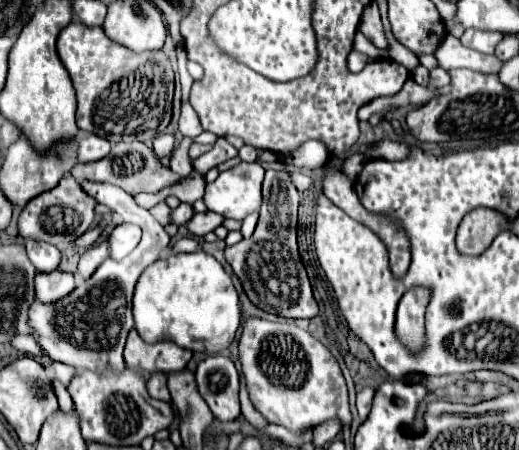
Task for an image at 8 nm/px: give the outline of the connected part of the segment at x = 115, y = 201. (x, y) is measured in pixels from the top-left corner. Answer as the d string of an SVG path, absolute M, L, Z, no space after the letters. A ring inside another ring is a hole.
M80 182L82 190L92 194L98 204L108 206L110 210L118 210L120 218L144 228L144 236L136 250L126 256L122 262L106 260L84 284L76 286L66 298L60 298L54 304L34 302L30 306L30 328L34 330L34 338L42 352L58 362L74 366L76 370L88 368L102 372L104 368L122 370L124 368L124 342L128 332L134 326L132 320L132 292L140 278L140 274L160 258L164 248L170 244L170 236L164 232L164 226L152 218L152 214L144 208L138 208L134 198L126 194L122 188L112 184L98 184L98 182Z

